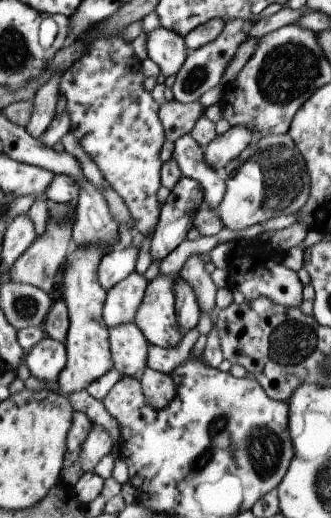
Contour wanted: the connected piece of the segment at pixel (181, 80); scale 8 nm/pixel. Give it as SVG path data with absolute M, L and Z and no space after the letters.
M233 19L225 21L220 35L214 41L202 45L191 51L175 75L171 86L173 99L180 103L187 104L197 99L208 90L220 87L220 81L228 62L232 59L238 46L247 38L249 29L252 27L250 20Z

